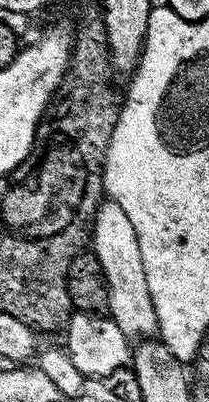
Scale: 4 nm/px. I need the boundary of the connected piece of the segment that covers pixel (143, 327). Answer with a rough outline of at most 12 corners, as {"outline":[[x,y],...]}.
{"outline":[[101,201],[90,249],[108,314],[130,340],[155,335],[158,308],[130,219]]}

